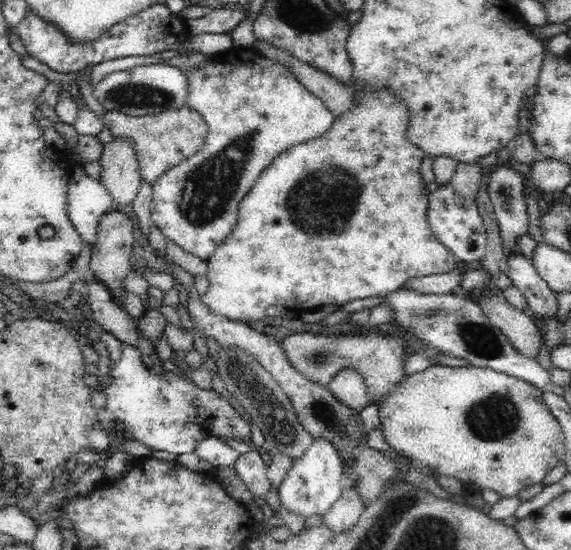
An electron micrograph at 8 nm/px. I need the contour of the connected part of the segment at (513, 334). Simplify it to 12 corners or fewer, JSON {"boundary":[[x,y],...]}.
{"boundary":[[486,287],[472,297],[513,350],[538,360],[532,318]]}

